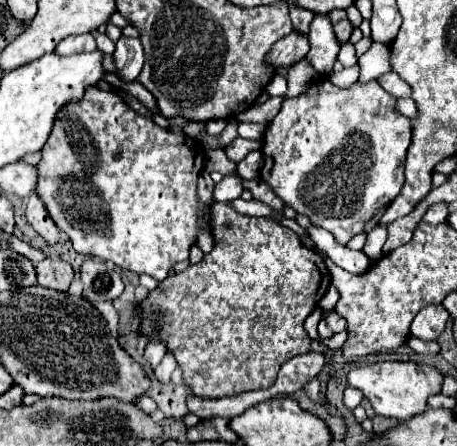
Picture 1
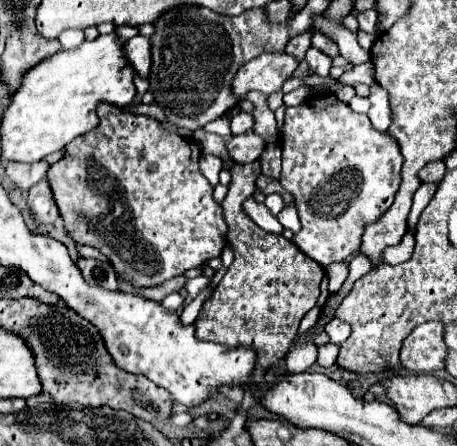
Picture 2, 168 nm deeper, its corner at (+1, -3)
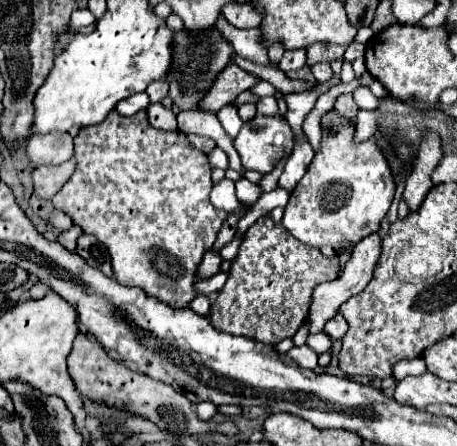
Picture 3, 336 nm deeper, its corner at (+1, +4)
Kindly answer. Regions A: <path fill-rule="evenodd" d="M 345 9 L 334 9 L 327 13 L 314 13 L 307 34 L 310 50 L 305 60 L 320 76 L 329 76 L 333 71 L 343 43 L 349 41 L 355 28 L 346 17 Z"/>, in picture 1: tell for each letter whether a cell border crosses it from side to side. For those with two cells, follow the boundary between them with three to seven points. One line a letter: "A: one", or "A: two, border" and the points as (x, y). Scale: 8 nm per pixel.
A: two, border (326, 14), (332, 22), (335, 36), (342, 43)

